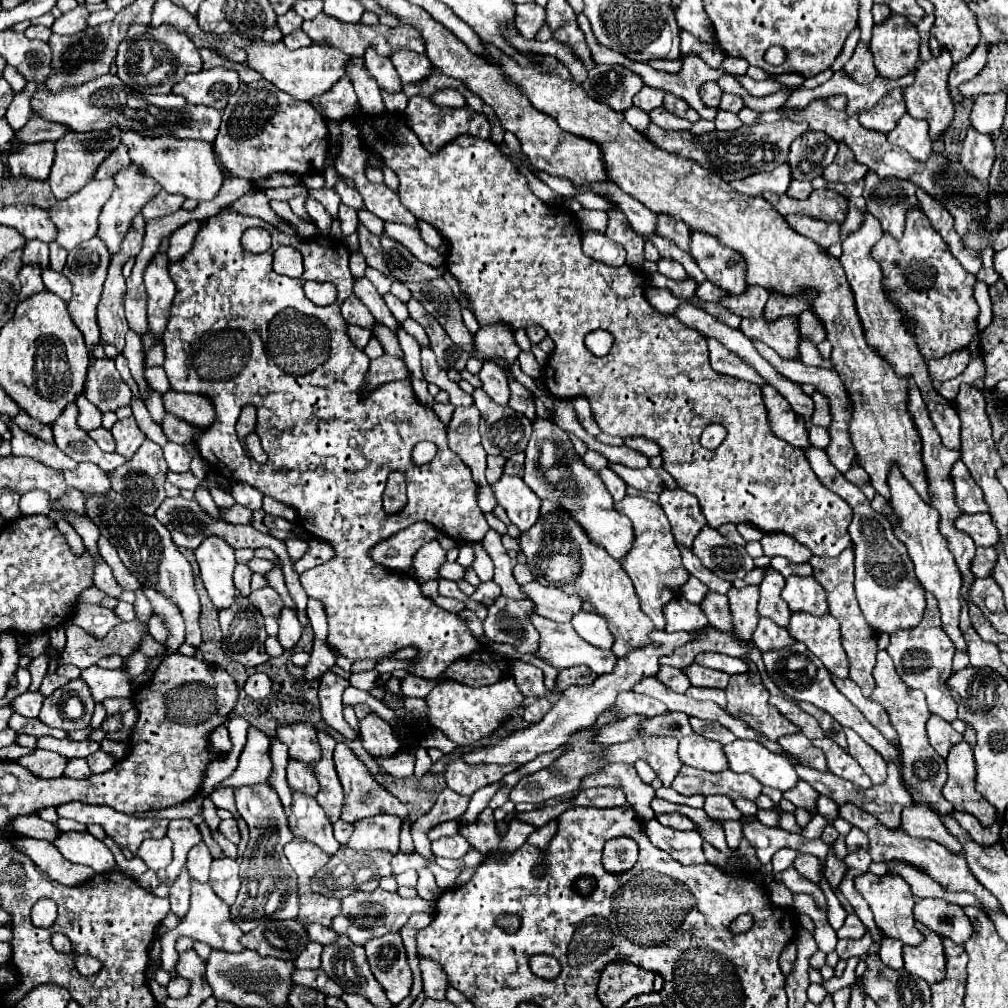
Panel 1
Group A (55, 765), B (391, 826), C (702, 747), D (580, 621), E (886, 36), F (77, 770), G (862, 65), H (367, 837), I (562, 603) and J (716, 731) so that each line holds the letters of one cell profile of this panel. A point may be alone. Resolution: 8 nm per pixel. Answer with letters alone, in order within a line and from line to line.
A
B H
C
D
E
F
G
I
J

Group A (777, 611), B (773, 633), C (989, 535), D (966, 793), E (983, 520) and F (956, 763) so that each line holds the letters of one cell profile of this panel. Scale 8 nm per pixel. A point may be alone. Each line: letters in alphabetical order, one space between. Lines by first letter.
A
B
C E
D F

